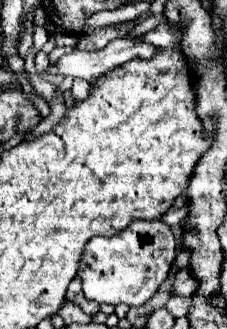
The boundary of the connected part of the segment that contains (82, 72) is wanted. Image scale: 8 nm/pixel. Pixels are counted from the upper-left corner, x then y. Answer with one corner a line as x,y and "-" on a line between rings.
125,36
109,42
103,50
97,52
85,52
85,50
73,50
65,56
61,56
55,64
47,68
49,74
61,74
71,78
83,78
87,82
93,82
97,76
133,60
133,58
151,58
155,54
155,48
141,38

